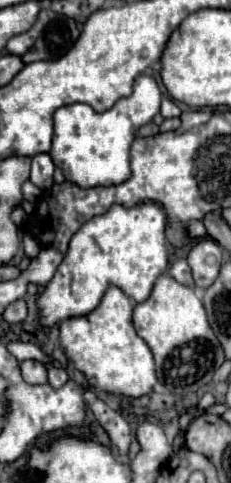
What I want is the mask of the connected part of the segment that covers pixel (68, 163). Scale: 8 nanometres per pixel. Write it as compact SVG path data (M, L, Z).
M140 75L134 81L130 97L118 99L108 111L98 113L90 105L72 103L54 113L54 137L50 157L58 169L62 169L68 181L82 189L120 185L130 179L130 145L138 135L138 129L154 119L160 111L160 89L154 77Z

